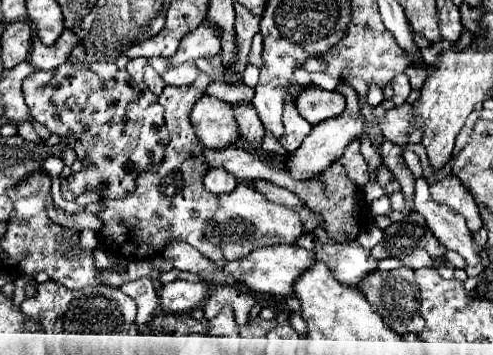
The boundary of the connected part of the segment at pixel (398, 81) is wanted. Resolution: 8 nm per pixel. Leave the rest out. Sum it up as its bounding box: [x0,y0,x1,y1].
[392,73,410,105]

